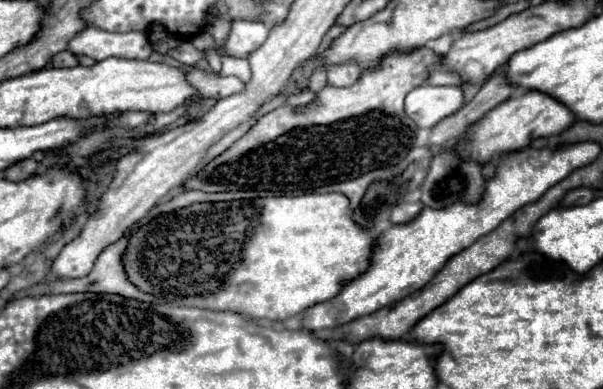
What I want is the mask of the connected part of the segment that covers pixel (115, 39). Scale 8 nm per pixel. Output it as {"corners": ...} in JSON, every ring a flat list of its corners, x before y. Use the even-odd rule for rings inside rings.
{"corners":[[94,25,74,35,68,43,68,51,74,55,88,55,96,61,102,61,106,57,148,59,152,53,146,33,110,33]]}

